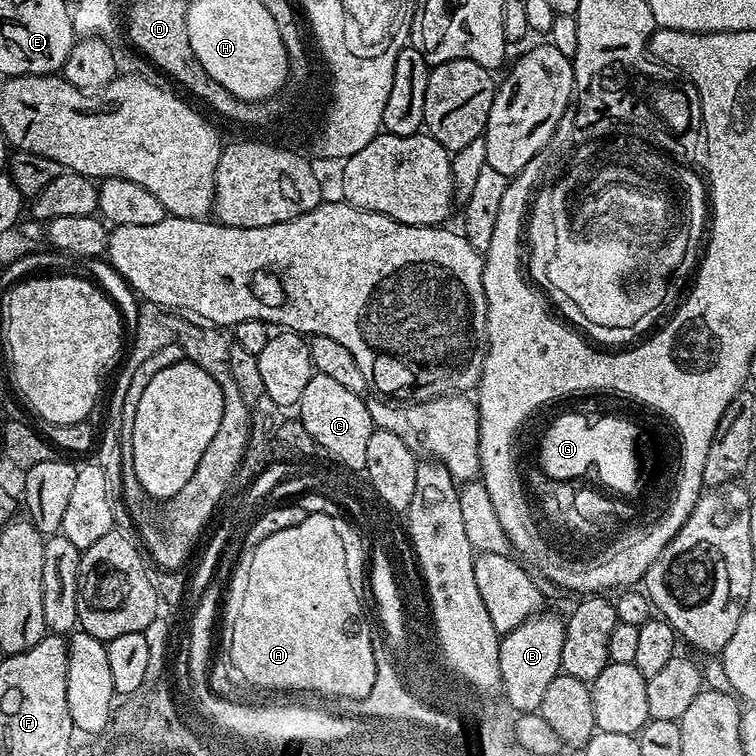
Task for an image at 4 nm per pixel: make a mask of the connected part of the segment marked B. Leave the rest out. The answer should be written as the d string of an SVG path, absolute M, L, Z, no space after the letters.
M549 610L532 616L522 626L503 633L500 641L500 683L508 698L507 707L517 713L535 712L540 707L546 686L561 675L560 659L564 641L565 617L555 616Z

